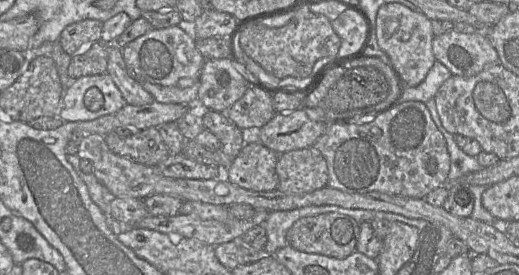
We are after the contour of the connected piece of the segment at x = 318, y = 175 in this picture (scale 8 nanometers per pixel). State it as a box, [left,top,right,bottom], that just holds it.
[276,147,328,194]

